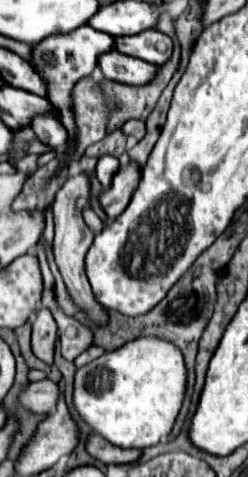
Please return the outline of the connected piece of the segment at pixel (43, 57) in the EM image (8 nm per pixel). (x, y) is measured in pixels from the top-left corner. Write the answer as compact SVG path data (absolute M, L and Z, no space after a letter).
M80 27L78 31L72 31L70 35L52 35L52 39L44 39L34 49L34 69L46 79L48 83L48 99L54 103L54 107L60 109L60 121L70 131L70 141L74 139L74 117L70 115L70 87L90 75L96 69L96 61L100 55L114 51L114 37L106 35L102 31L96 31L92 27Z

